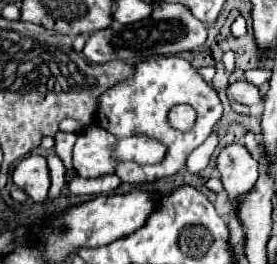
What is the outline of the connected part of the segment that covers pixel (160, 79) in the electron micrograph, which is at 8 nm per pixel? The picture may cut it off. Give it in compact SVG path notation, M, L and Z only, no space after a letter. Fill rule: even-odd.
M155 55L138 63L134 67L134 77L126 83L120 83L112 89L108 89L100 97L98 113L94 123L112 135L118 137L132 137L132 135L142 135L142 137L152 137L170 147L170 155L162 159L162 163L156 165L138 165L138 163L120 163L116 169L116 175L124 183L152 183L156 179L168 177L178 173L180 169L186 167L186 157L206 141L206 137L212 133L214 125L222 117L222 103L218 99L218 93L200 77L200 73L182 57ZM186 103L196 111L196 117L200 121L200 129L190 129L186 133L172 129L168 125L166 113L170 111L172 105Z

